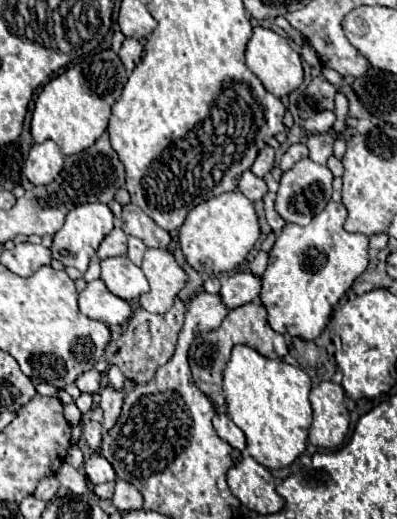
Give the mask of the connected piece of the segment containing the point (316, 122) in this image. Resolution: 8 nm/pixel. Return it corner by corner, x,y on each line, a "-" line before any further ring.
320,111
304,121
304,129
308,133
326,133
332,129
334,121
336,121
336,115
332,111

